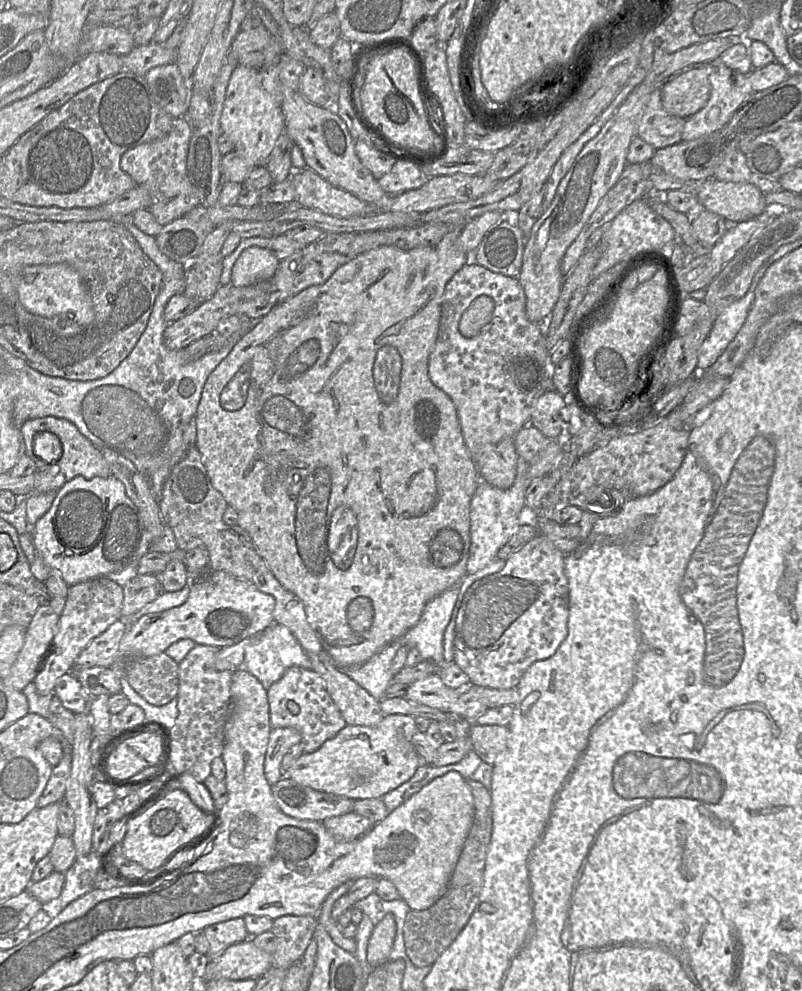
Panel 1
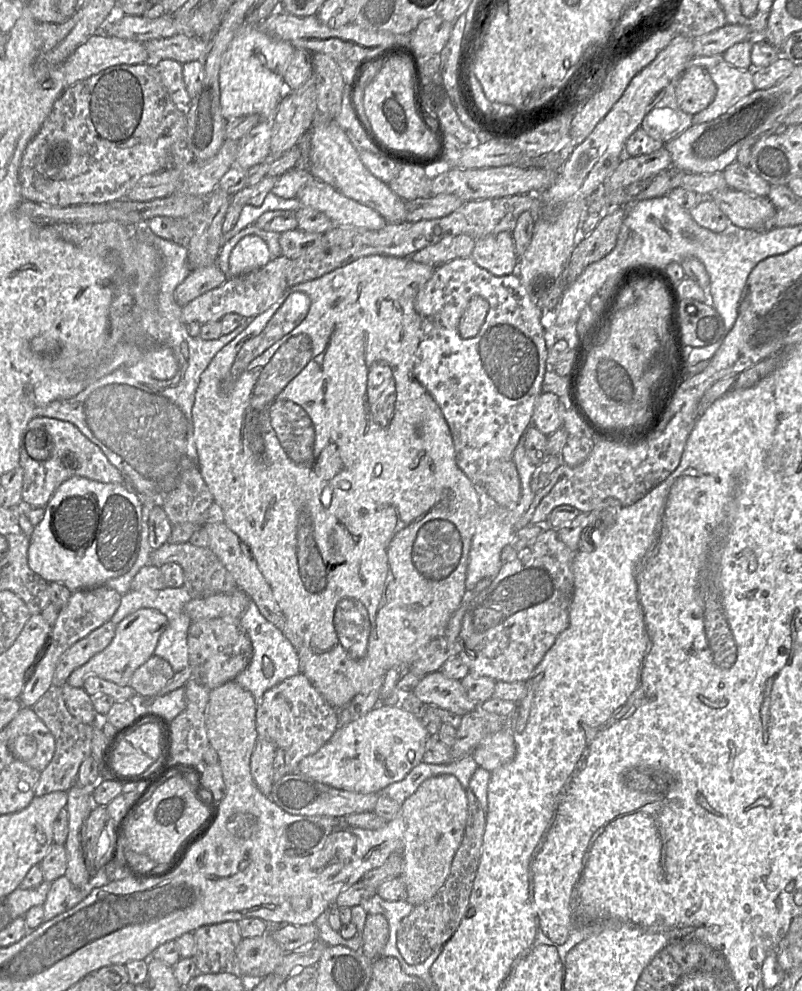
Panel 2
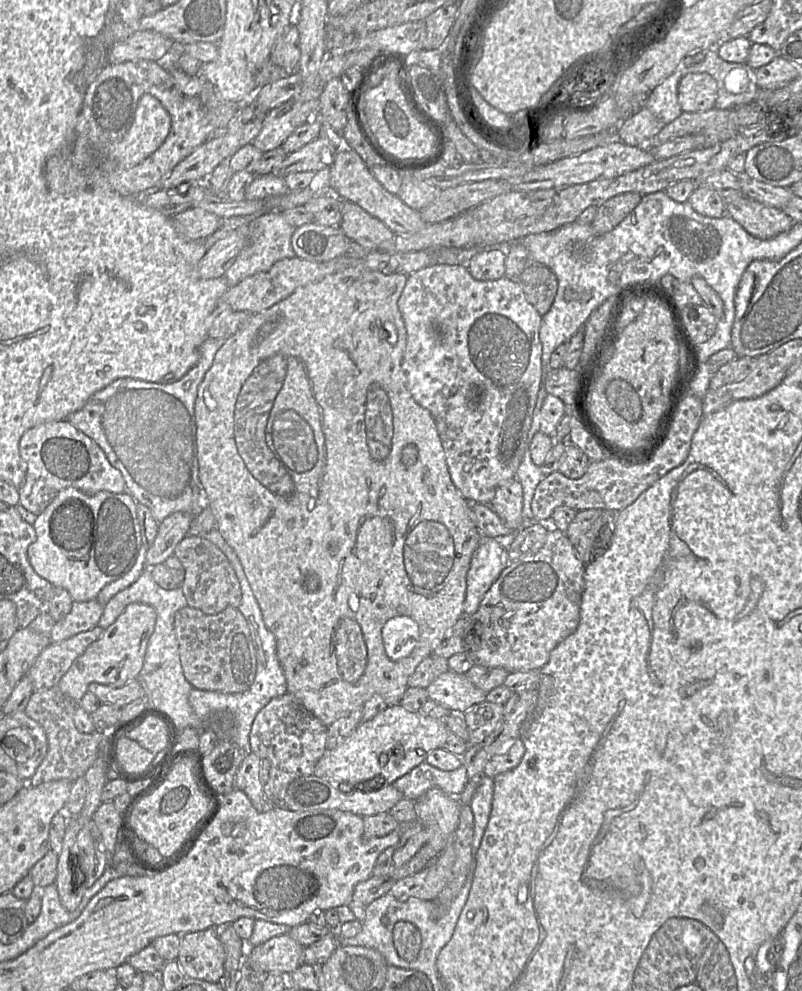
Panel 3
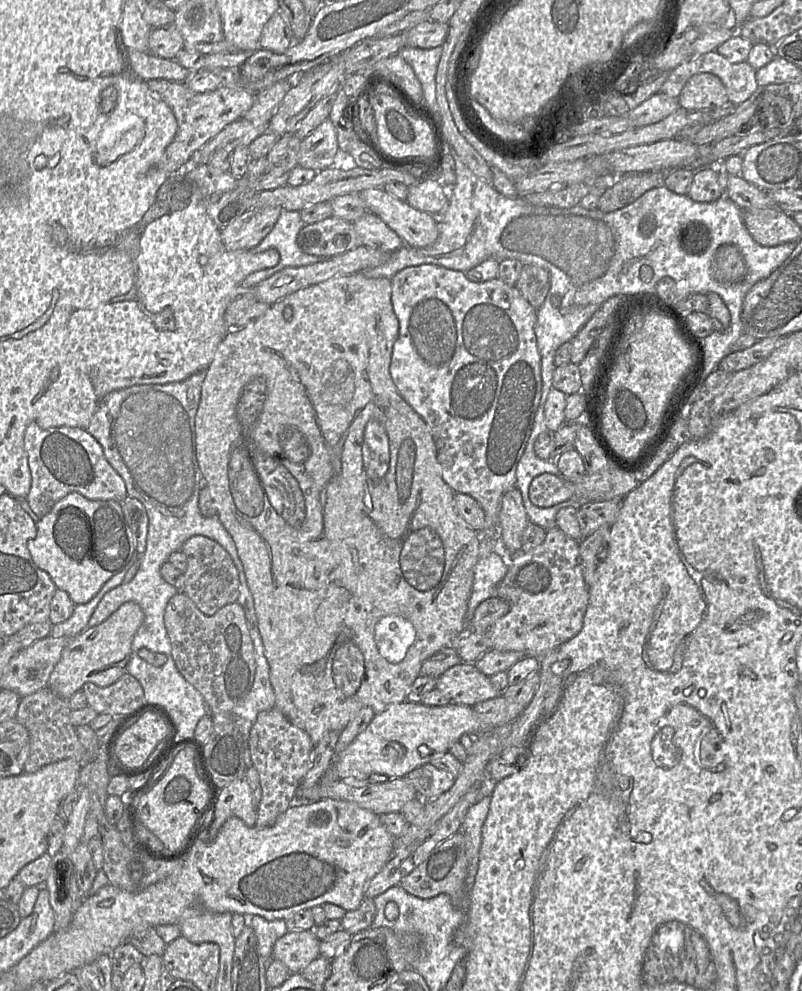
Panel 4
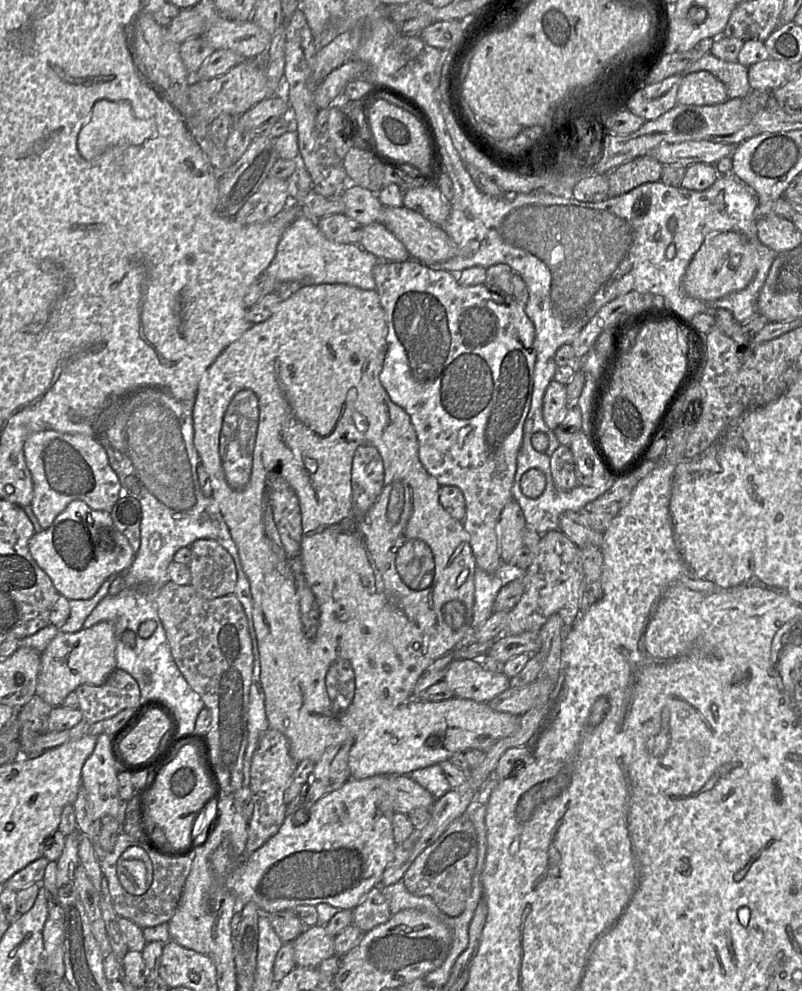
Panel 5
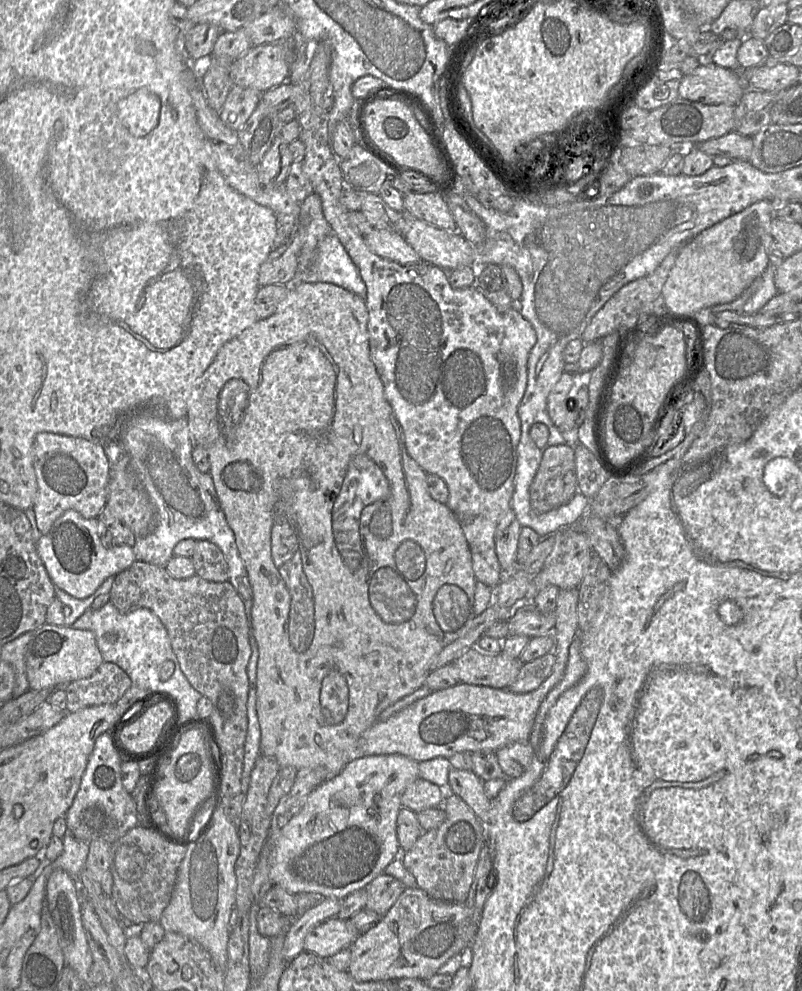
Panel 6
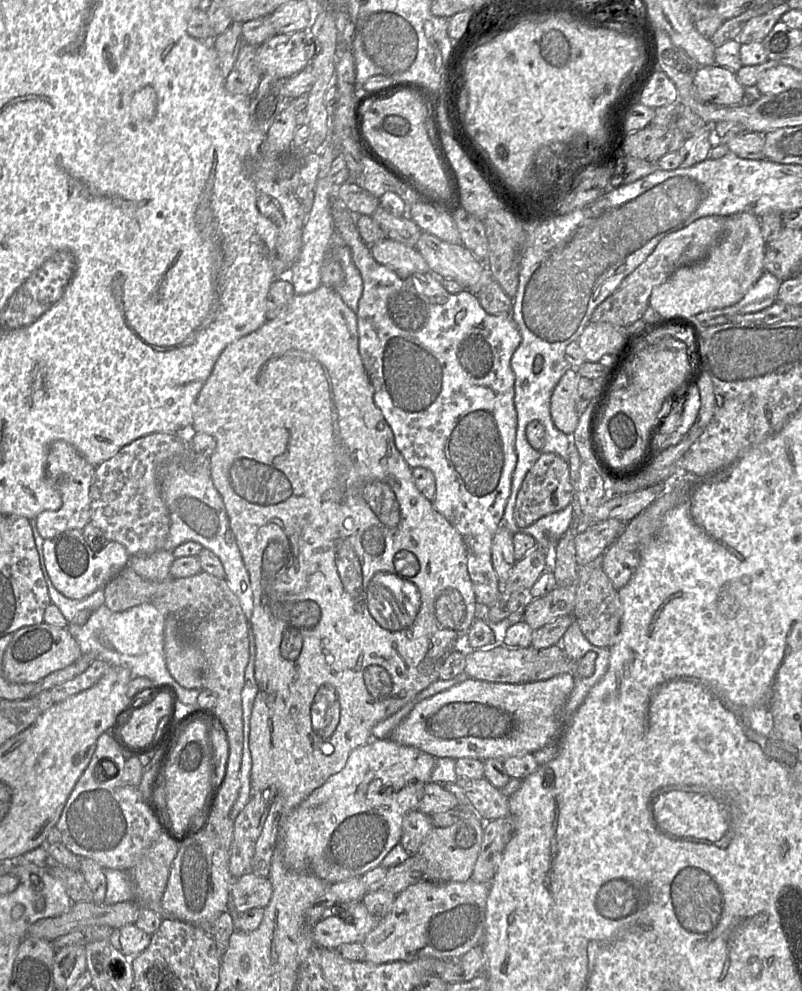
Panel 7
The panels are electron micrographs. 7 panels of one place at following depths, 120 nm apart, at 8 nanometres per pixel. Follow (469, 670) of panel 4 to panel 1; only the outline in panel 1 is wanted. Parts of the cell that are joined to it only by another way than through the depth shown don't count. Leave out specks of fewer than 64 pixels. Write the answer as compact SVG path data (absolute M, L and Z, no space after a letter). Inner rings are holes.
M434 673L408 685L405 698L411 703L451 712L459 698L459 691L447 687L441 677Z

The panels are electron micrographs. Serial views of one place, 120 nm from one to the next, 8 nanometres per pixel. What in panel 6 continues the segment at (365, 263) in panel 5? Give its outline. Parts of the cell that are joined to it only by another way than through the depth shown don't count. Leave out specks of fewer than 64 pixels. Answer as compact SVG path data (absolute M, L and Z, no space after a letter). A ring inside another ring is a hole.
M331 231L316 248L316 259L307 271L296 269L296 281L333 283L362 298L366 285L339 238Z

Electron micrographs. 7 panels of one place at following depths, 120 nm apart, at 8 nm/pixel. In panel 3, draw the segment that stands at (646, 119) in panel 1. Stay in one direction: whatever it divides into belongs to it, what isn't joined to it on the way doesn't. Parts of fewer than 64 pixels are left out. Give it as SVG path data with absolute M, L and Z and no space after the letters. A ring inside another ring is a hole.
M681 65L659 84L651 93L649 93L645 108L660 119L665 125L673 122L682 114L681 106L678 102L678 85L683 76L688 73L701 72L701 68L697 70L689 70L687 65Z

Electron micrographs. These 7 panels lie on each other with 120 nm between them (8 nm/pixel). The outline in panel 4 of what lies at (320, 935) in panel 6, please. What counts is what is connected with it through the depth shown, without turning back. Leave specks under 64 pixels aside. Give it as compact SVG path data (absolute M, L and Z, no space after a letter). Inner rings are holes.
M313 930L287 932L275 942L272 959L284 963L291 974L300 973L319 957L320 942Z

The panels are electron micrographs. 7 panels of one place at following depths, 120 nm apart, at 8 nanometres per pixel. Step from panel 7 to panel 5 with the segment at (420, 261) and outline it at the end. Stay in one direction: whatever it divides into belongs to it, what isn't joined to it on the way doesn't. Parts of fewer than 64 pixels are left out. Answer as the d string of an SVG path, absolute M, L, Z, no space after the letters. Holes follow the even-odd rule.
M381 222L363 227L359 246L381 261L403 262L411 258L404 244Z

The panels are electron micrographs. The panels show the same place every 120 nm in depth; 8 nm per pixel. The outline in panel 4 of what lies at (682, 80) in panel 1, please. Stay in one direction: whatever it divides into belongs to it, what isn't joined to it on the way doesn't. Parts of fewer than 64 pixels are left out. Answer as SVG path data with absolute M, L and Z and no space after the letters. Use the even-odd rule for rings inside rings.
M702 72L686 81L678 97L678 104L688 112L712 111L728 105L728 97L718 77Z

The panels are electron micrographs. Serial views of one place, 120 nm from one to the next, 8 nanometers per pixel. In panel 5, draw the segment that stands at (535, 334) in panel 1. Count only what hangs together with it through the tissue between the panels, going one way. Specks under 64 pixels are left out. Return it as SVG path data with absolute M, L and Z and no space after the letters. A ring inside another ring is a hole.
M412 259L403 262L380 261L373 268L373 277L376 284L375 290L387 321L387 349L379 375L382 387L386 390L389 398L409 415L418 440L419 459L426 471L438 481L440 486L455 486L462 491L466 503L466 516L463 525L470 536L476 567L490 574L499 572L506 574L506 565L504 565L500 554L498 525L502 510L512 500L517 455L522 443L523 426L531 405L536 362L534 325L527 316L524 306L520 305L513 297L503 298L498 294L492 294L484 284L461 286L457 281L457 275L445 270L431 269Z

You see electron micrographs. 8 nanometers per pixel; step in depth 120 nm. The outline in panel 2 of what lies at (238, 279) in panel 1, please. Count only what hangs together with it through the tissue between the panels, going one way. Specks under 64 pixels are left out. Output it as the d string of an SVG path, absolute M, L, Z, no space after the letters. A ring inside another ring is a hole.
M259 236L243 238L232 250L229 277L237 277L265 266L272 257L265 241Z

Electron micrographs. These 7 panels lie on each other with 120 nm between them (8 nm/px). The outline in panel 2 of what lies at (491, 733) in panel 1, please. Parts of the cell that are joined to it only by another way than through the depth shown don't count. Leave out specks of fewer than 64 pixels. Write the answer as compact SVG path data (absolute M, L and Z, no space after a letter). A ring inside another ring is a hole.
M510 728L501 729L483 739L472 754L477 765L494 771L516 755L516 743Z

